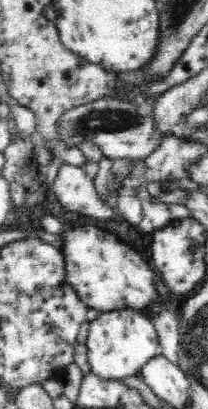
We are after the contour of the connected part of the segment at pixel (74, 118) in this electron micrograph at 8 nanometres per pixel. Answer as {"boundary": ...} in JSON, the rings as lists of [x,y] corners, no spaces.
{"boundary":[[[98,98],[97,100],[73,107],[59,117],[57,132],[61,135],[65,147],[72,148],[79,141],[92,141],[97,145],[106,158],[122,159],[126,157],[129,161],[146,159],[162,142],[166,136],[175,136],[171,131],[157,129],[153,111],[155,110],[154,100],[126,101],[114,100],[112,98]]]}

